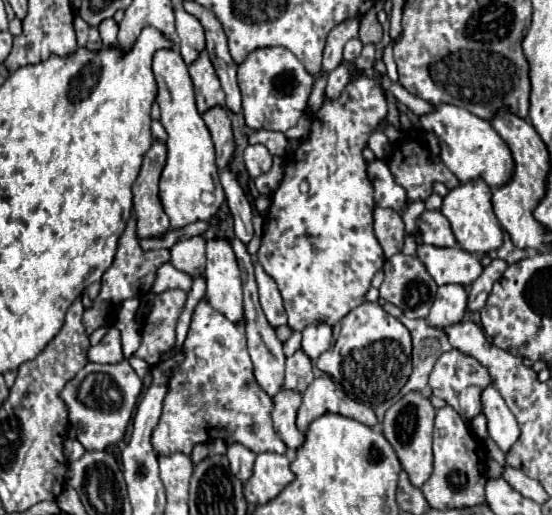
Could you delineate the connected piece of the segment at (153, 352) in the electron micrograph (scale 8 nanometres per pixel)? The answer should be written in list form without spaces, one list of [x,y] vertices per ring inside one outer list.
[[[169,289],[155,295],[153,307],[141,327],[143,341],[135,353],[137,357],[153,365],[159,363],[161,357],[175,347],[175,325],[185,305],[185,299],[187,293],[181,289]]]

